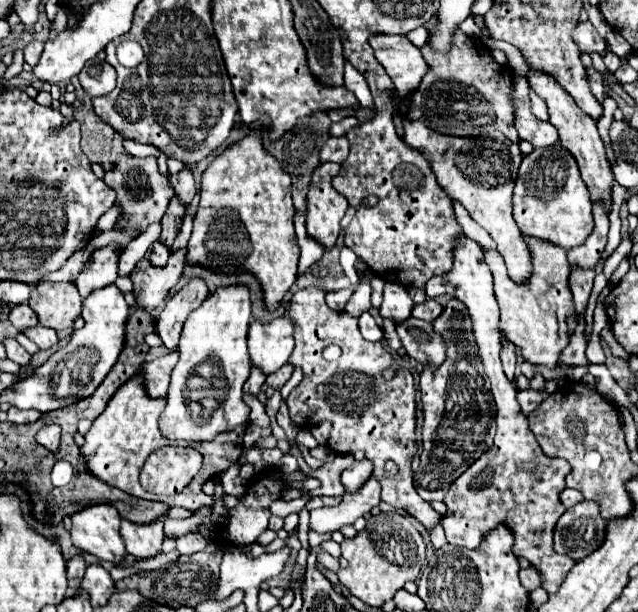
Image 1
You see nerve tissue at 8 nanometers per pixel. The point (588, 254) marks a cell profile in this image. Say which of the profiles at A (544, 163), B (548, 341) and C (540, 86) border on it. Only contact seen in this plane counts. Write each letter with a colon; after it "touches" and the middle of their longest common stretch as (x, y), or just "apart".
A: touches (591, 230)
B: touches (567, 260)
C: touches (602, 206)

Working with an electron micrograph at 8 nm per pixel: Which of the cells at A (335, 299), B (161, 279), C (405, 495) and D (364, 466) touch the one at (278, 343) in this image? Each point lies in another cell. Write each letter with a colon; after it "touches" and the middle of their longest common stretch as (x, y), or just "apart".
A: apart
B: apart
C: touches (293, 335)
D: apart

